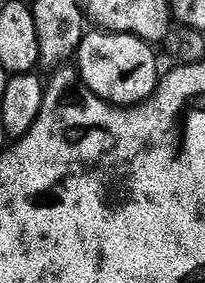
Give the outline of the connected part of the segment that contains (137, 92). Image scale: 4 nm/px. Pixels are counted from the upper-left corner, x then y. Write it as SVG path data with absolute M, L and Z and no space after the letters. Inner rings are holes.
M92 29L76 50L74 67L80 70L80 79L84 82L81 84L99 99L118 107L135 107L155 93L162 78L162 70L152 51L155 51L153 44L134 34Z

